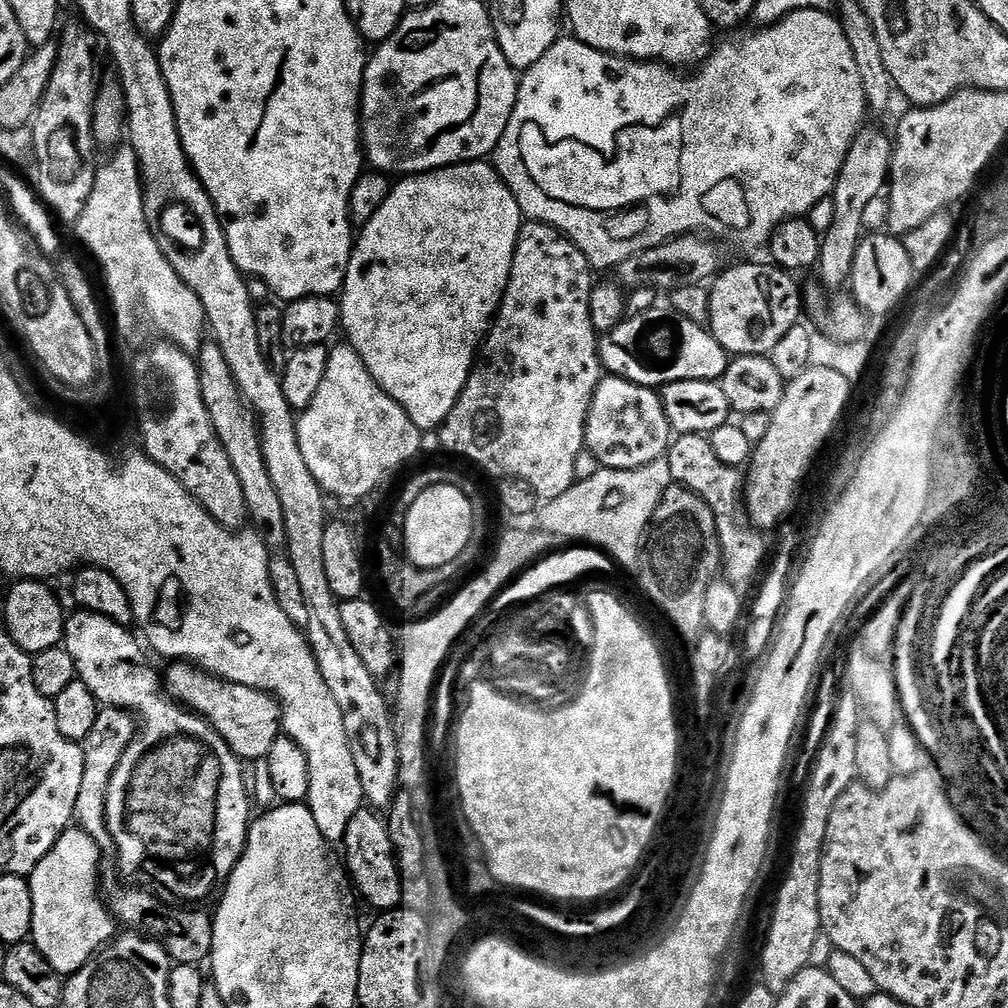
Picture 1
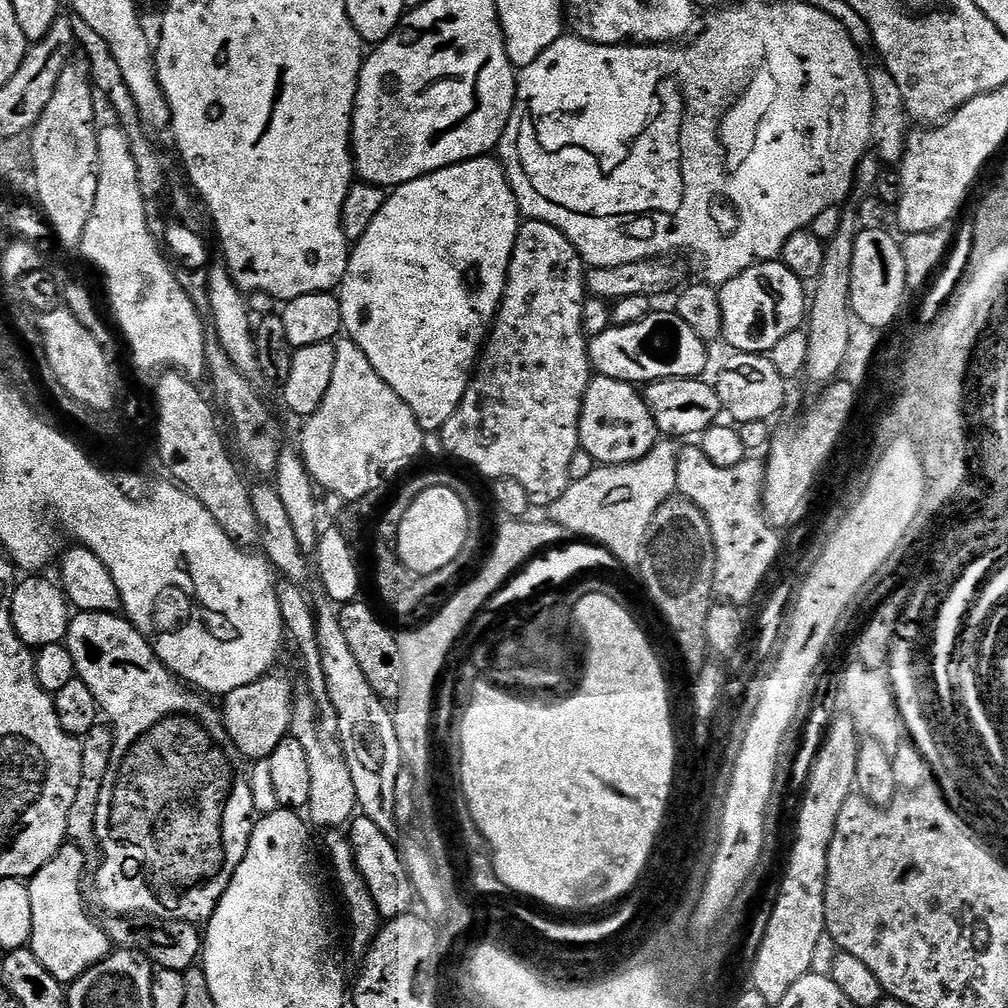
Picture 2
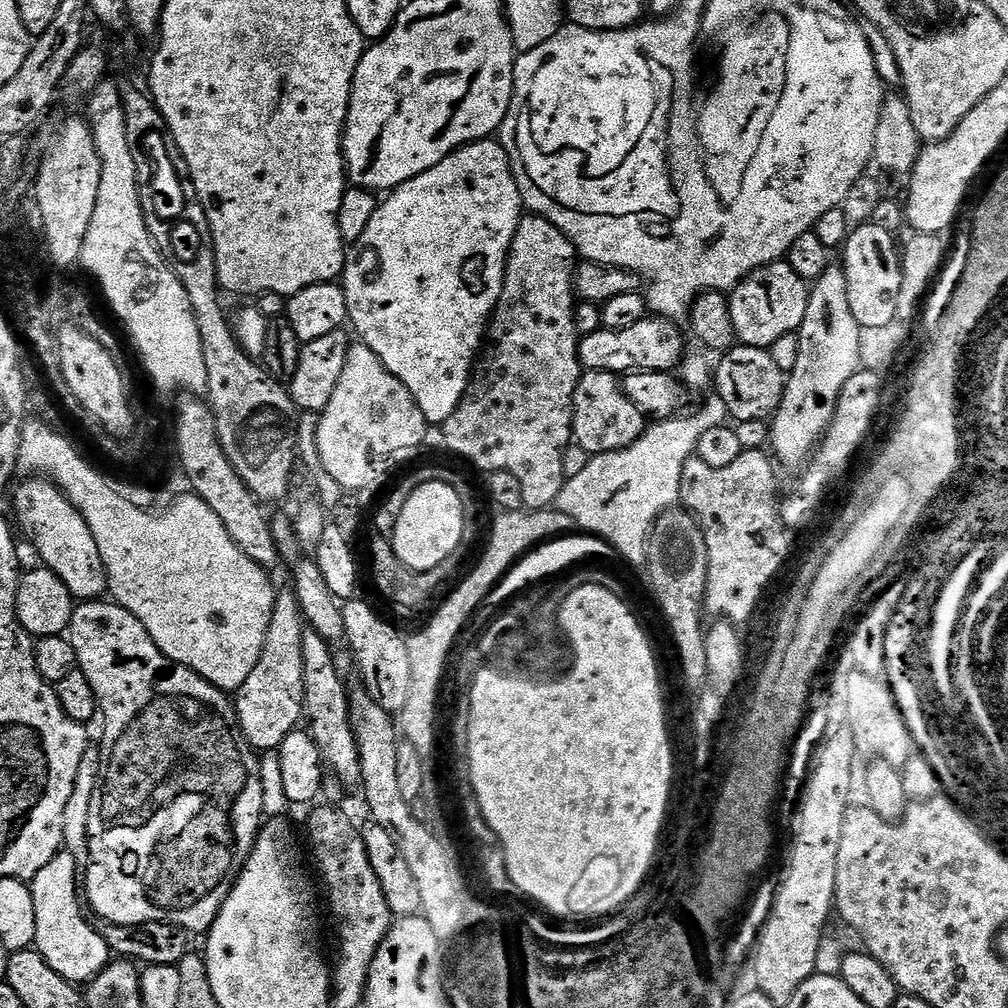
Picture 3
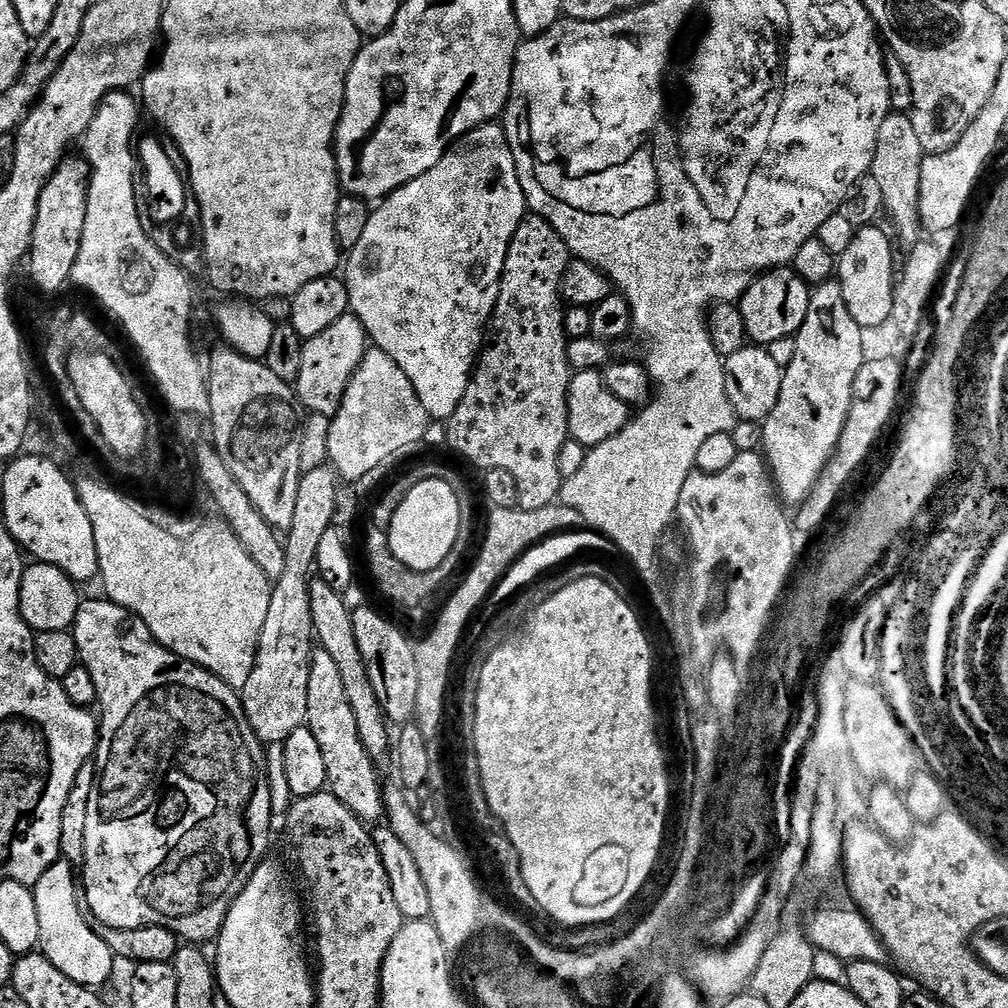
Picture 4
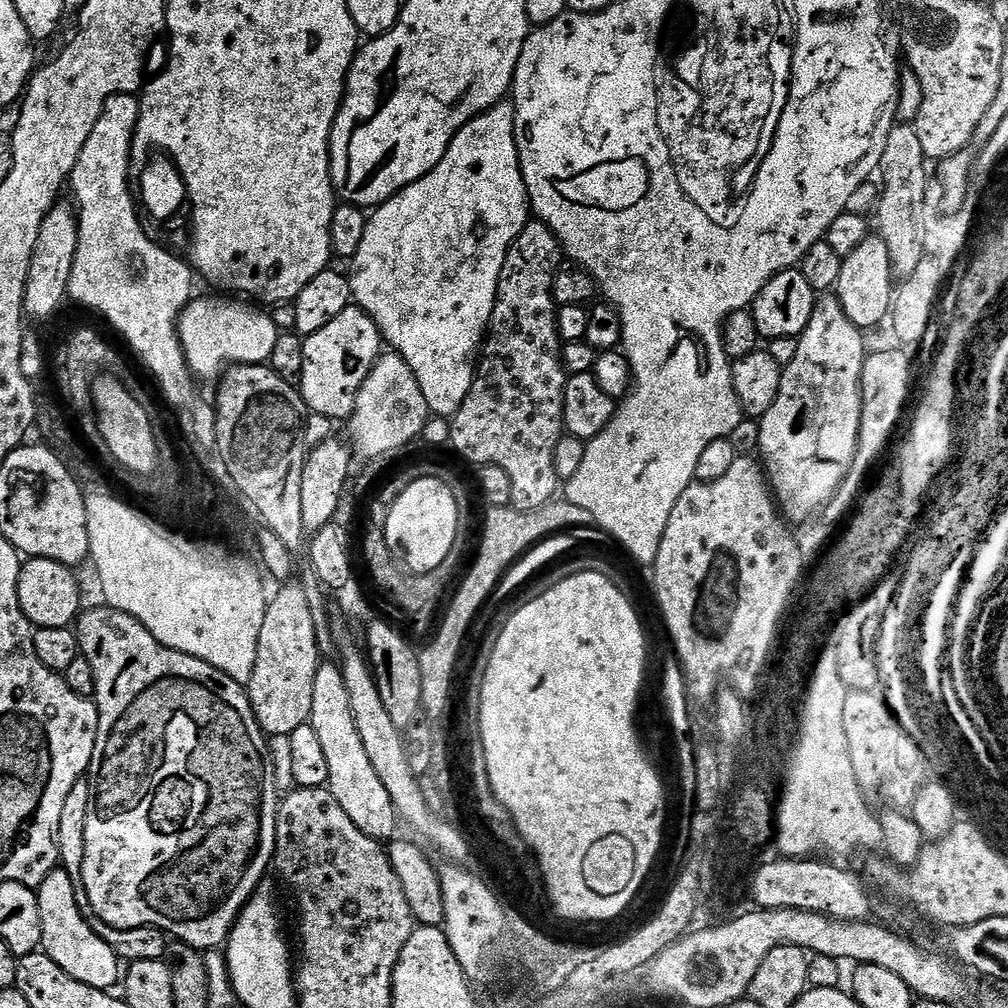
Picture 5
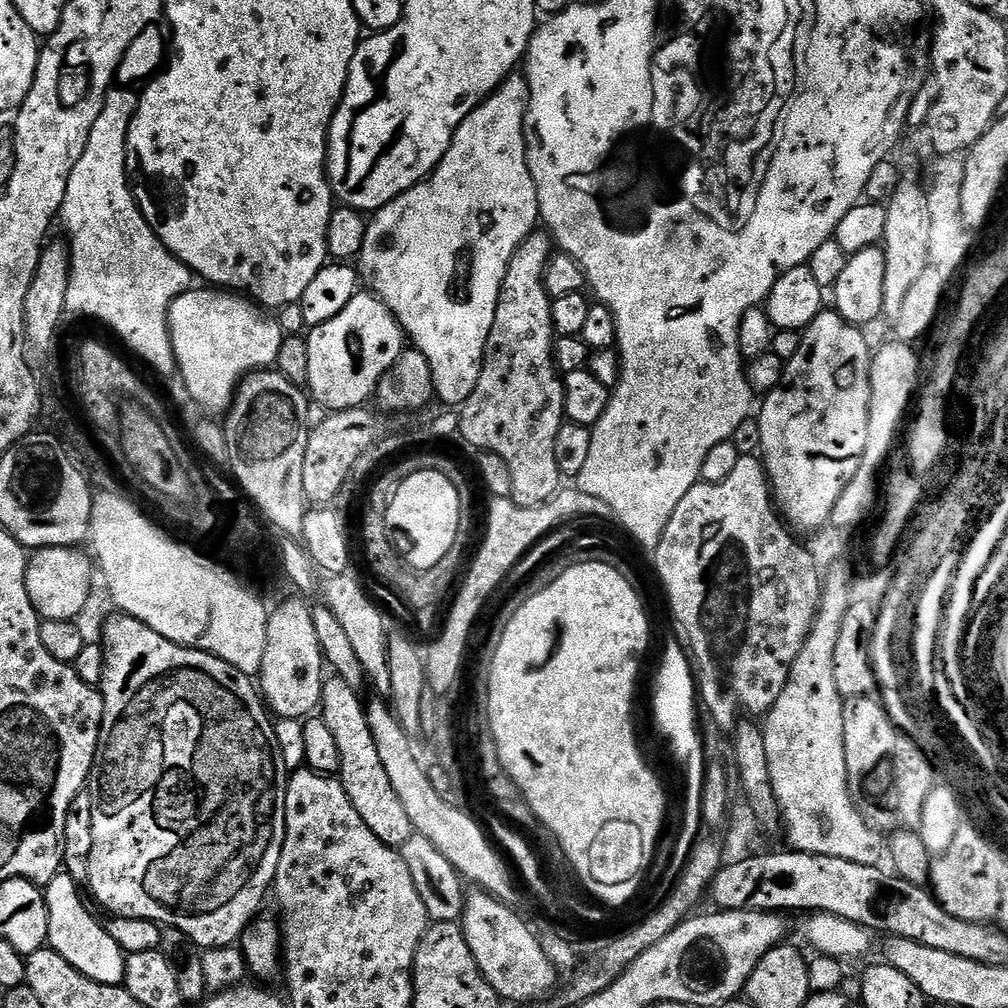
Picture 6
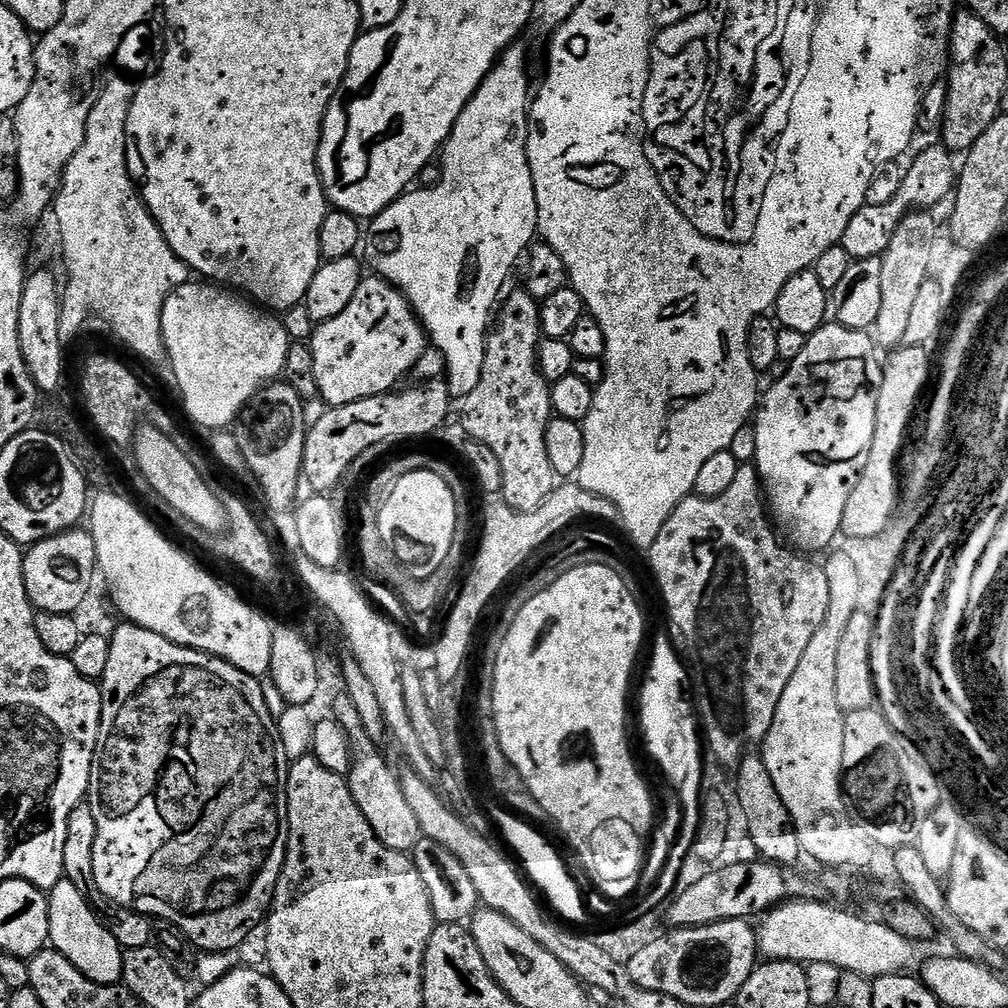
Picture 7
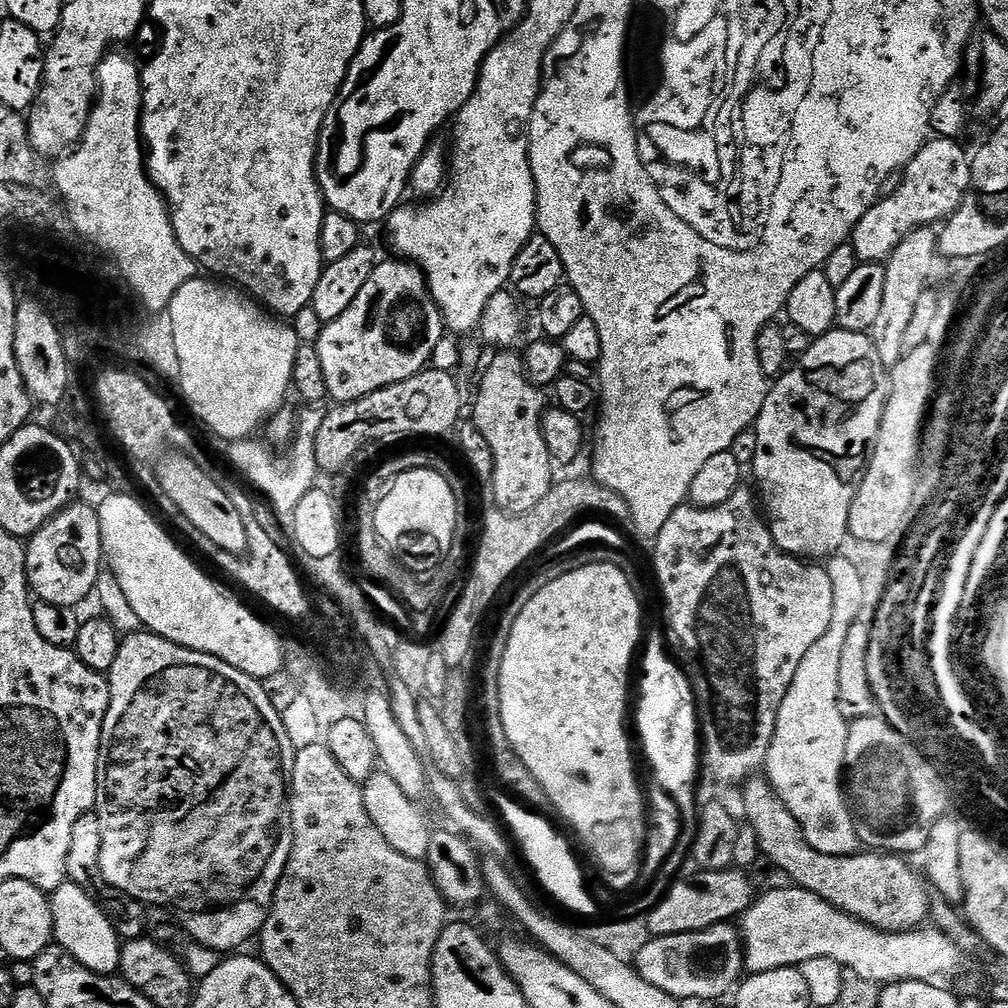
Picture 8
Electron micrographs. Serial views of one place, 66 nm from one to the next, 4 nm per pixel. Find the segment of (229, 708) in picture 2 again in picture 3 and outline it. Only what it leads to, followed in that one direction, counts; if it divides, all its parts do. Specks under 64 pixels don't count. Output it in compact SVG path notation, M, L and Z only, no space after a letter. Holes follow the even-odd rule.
M292 590L277 591L266 642L250 678L234 693L234 707L240 717L240 729L253 749L279 749L290 733L297 731L304 715L302 686L303 632L306 627L299 600Z

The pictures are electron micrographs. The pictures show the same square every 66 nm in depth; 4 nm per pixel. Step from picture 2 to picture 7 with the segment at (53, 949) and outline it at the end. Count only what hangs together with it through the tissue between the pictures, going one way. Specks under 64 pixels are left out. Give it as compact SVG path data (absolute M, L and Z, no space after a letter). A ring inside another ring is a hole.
M62 879L47 893L50 930L48 938L51 947L60 952L86 978L99 984L121 983L124 974L124 952L119 942L110 934L103 919L86 902L86 898L74 886L74 882Z

